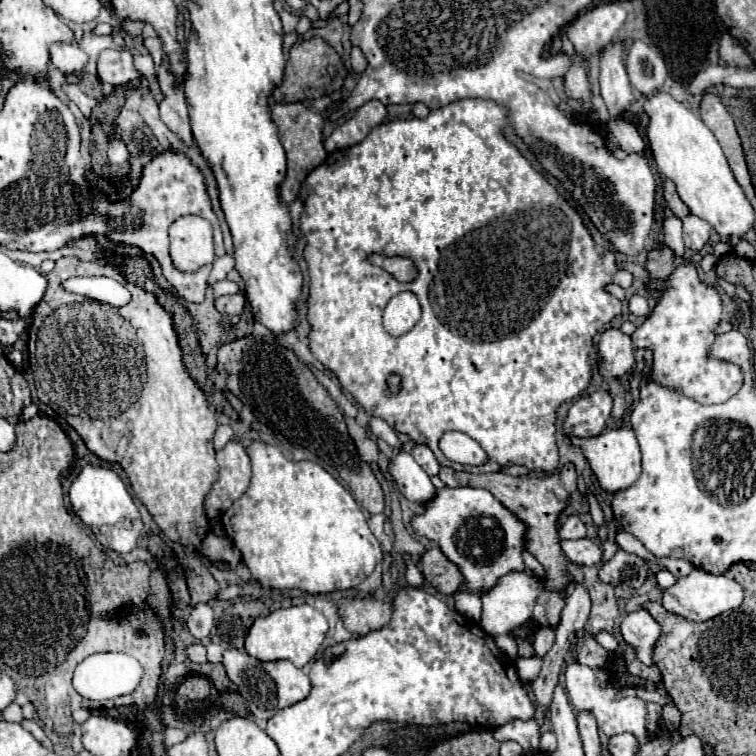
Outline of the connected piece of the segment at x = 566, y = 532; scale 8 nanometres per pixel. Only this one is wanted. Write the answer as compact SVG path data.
M569 516L565 524L559 528L559 538L585 538L585 524L579 520L579 516Z

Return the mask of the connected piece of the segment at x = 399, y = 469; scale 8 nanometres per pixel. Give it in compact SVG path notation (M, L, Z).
M399 452L389 464L389 472L407 500L423 506L431 498L435 498L437 494L435 486L431 484L427 472L413 460L411 454Z

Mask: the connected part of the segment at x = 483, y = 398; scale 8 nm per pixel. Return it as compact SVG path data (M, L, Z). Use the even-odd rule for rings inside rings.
M475 98L475 100L451 102L445 108L433 110L427 118L383 122L375 130L371 130L361 144L329 154L327 160L307 176L305 186L309 188L309 196L305 200L305 208L301 214L301 232L305 234L307 240L303 256L309 264L309 278L311 278L309 308L307 308L307 318L311 322L309 346L315 358L321 360L325 368L337 374L341 386L349 394L353 394L353 398L365 408L365 412L383 418L393 430L409 434L415 442L429 446L441 466L451 466L453 470L465 470L475 474L497 472L505 464L523 464L529 470L547 470L547 472L557 468L559 456L555 446L555 424L553 424L555 408L579 396L587 388L591 378L591 366L587 362L587 356L593 346L593 336L601 328L605 328L615 316L621 314L621 302L605 290L605 286L611 284L613 276L621 270L615 252L595 244L593 236L585 228L583 218L577 214L577 210L503 136L501 130L503 126L507 126L507 114L509 110L505 106L499 106L493 100ZM371 254L413 258L419 276L411 284L401 284L395 278L391 278L391 274L387 274L385 270L373 266L369 262ZM403 290L409 290L417 296L423 314L421 320L413 326L413 330L409 330L403 336L391 336L387 330L383 330L381 316L387 302ZM391 374L401 376L399 392L389 390ZM449 430L459 430L471 436L487 452L487 462L481 466L465 466L447 460L443 452L439 452L437 444L439 438Z

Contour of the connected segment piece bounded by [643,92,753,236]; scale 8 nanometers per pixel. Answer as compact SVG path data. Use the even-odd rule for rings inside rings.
M667 92L649 96L643 104L643 112L649 116L647 138L653 160L659 172L673 180L679 198L689 206L691 214L707 220L721 236L743 236L753 226L753 208L735 182L719 142L713 132L705 128L697 112Z

